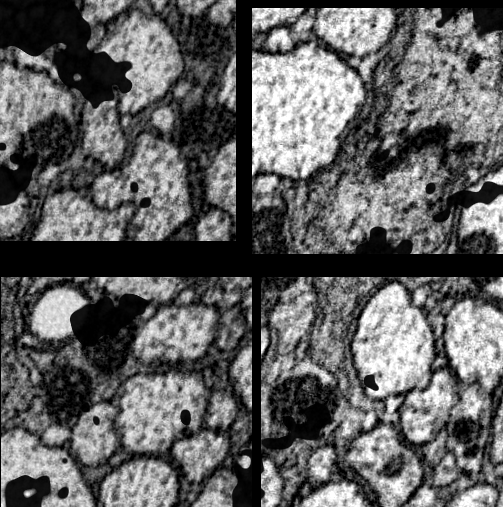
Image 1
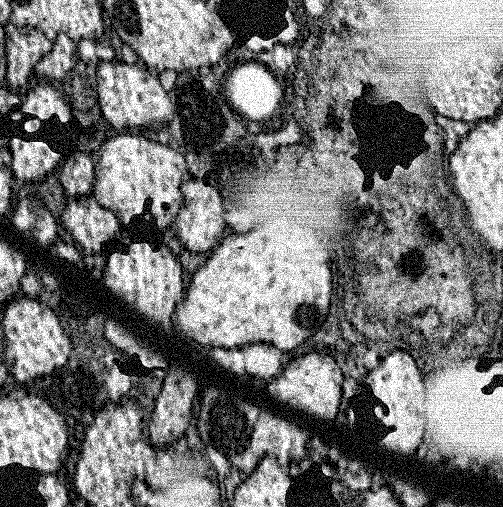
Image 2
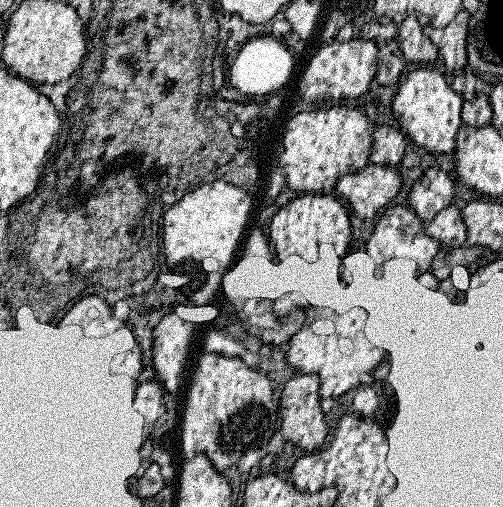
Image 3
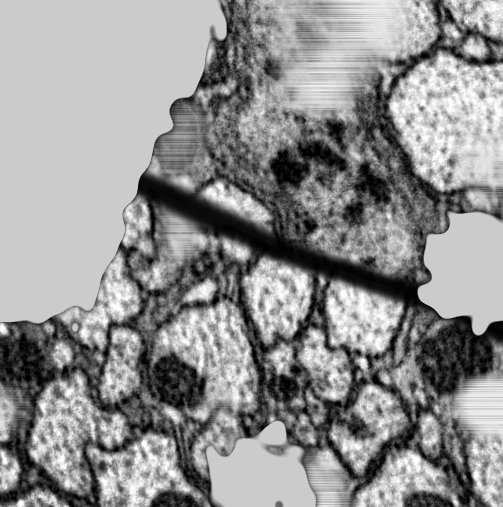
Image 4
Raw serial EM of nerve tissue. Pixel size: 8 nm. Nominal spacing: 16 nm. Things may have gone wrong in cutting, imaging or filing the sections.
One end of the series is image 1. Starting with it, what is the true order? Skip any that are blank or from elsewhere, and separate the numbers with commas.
1, 3, 4, 2

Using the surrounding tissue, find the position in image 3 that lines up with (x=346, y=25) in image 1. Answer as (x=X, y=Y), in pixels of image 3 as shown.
(x=35, y=53)

